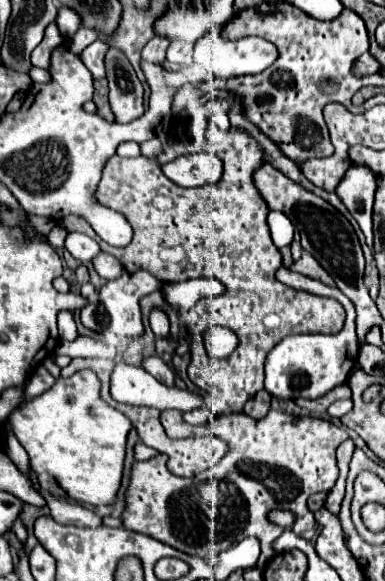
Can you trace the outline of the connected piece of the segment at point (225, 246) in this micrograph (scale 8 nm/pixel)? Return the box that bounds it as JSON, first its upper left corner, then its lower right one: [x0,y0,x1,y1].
[60,123,346,414]

